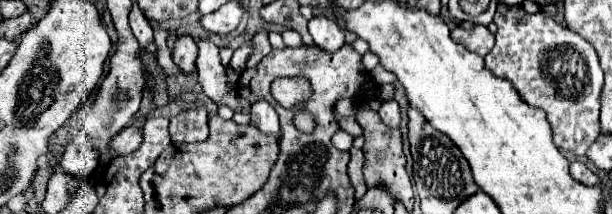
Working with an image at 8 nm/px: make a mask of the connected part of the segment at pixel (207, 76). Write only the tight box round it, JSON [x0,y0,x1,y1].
[198,39,250,113]

